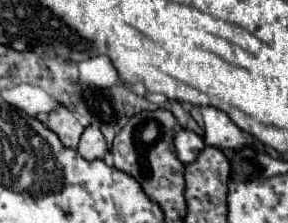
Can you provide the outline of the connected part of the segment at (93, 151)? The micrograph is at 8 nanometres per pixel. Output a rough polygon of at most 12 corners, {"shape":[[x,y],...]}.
{"shape":[[85,128],[79,154],[101,160],[107,152],[99,128]]}

